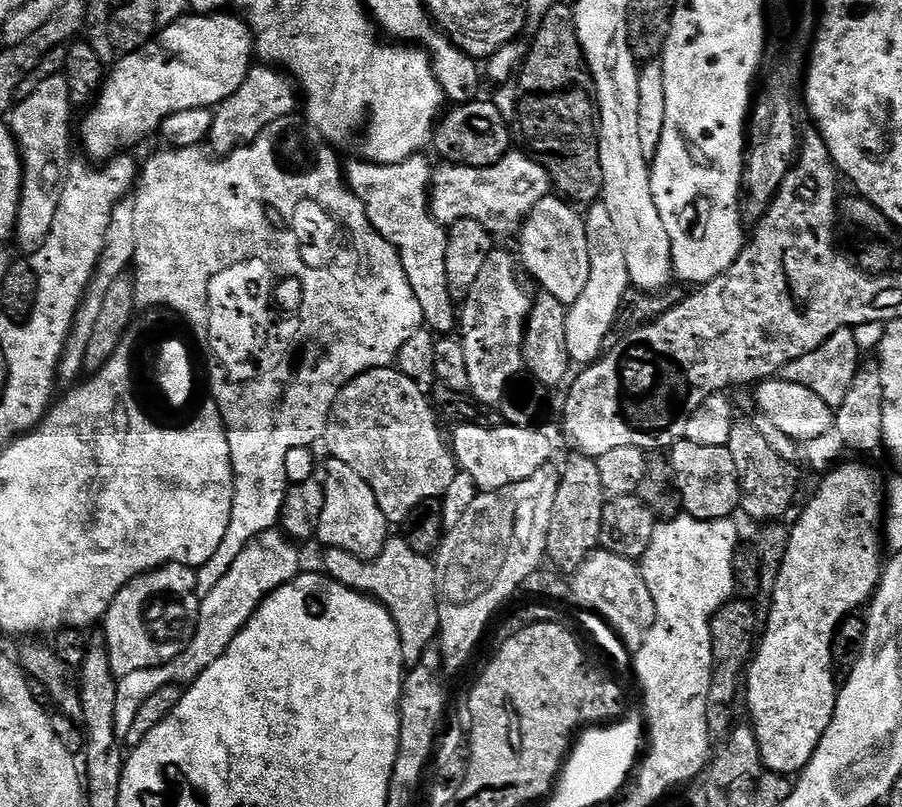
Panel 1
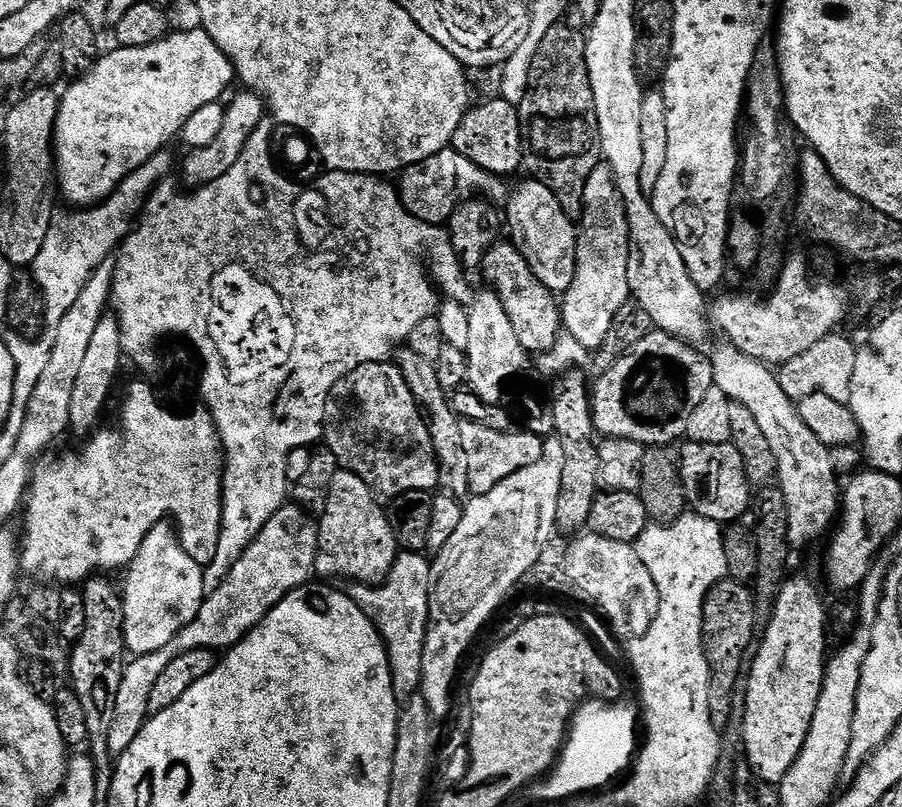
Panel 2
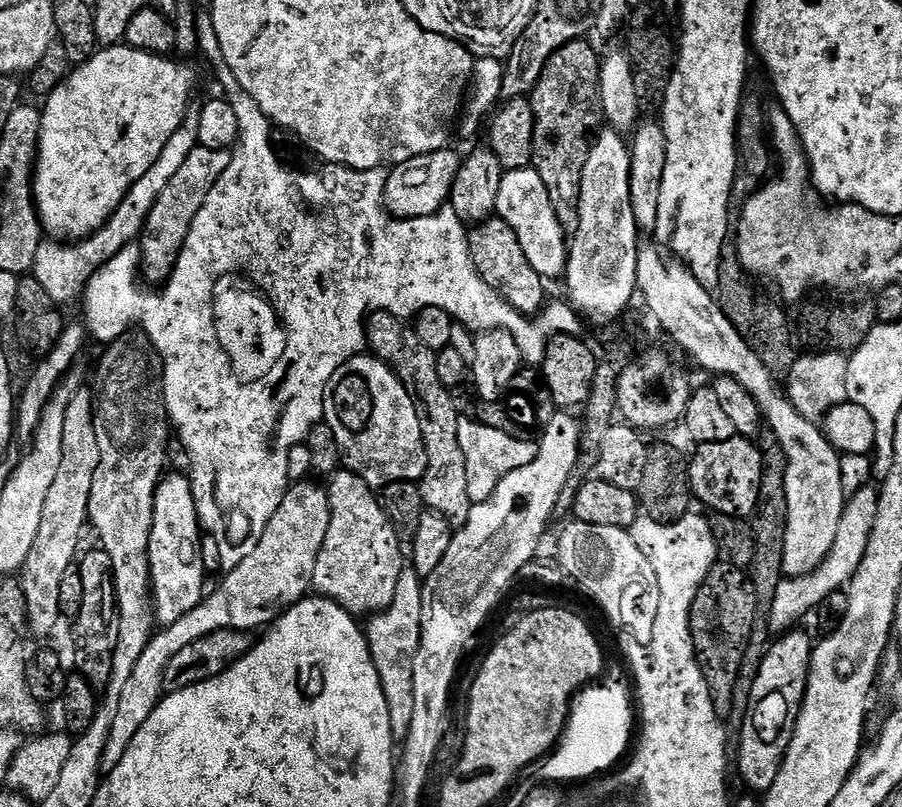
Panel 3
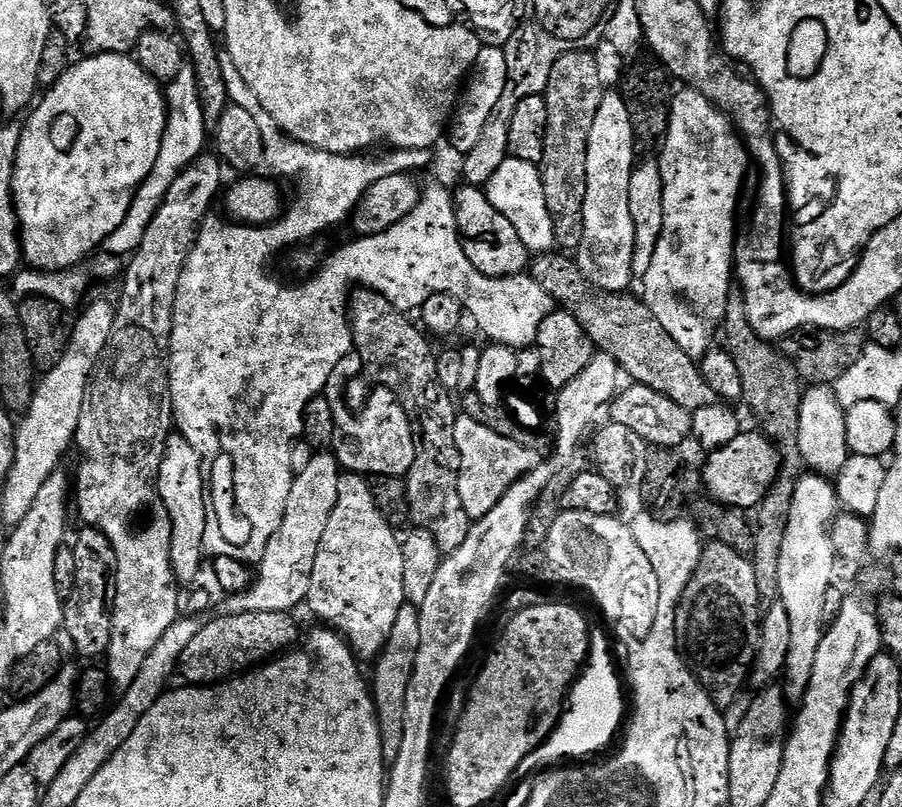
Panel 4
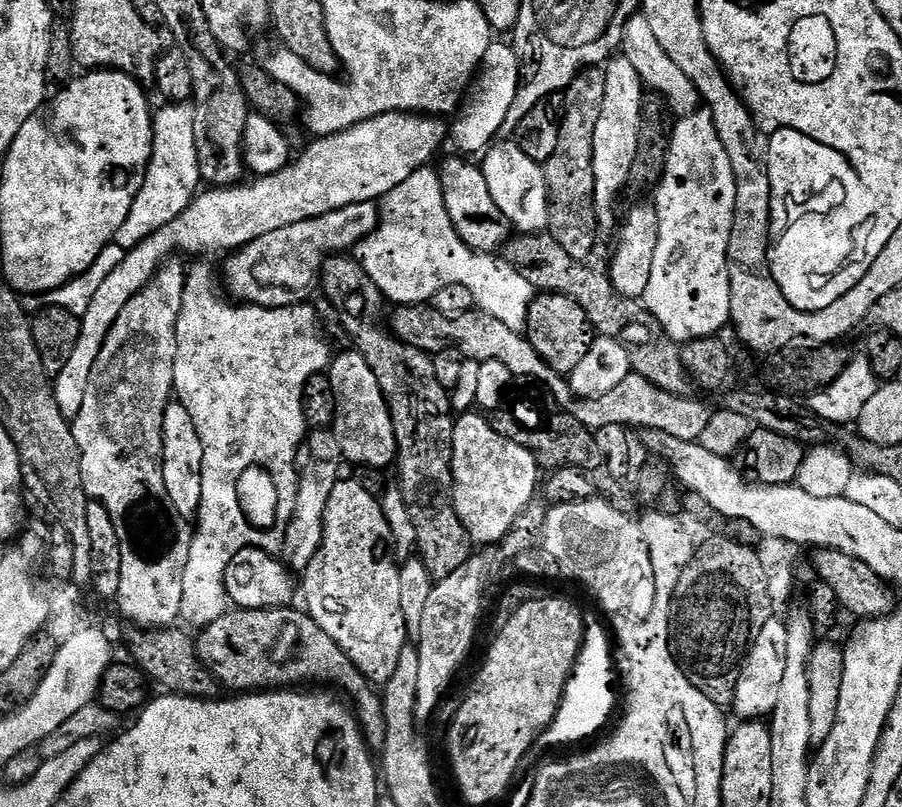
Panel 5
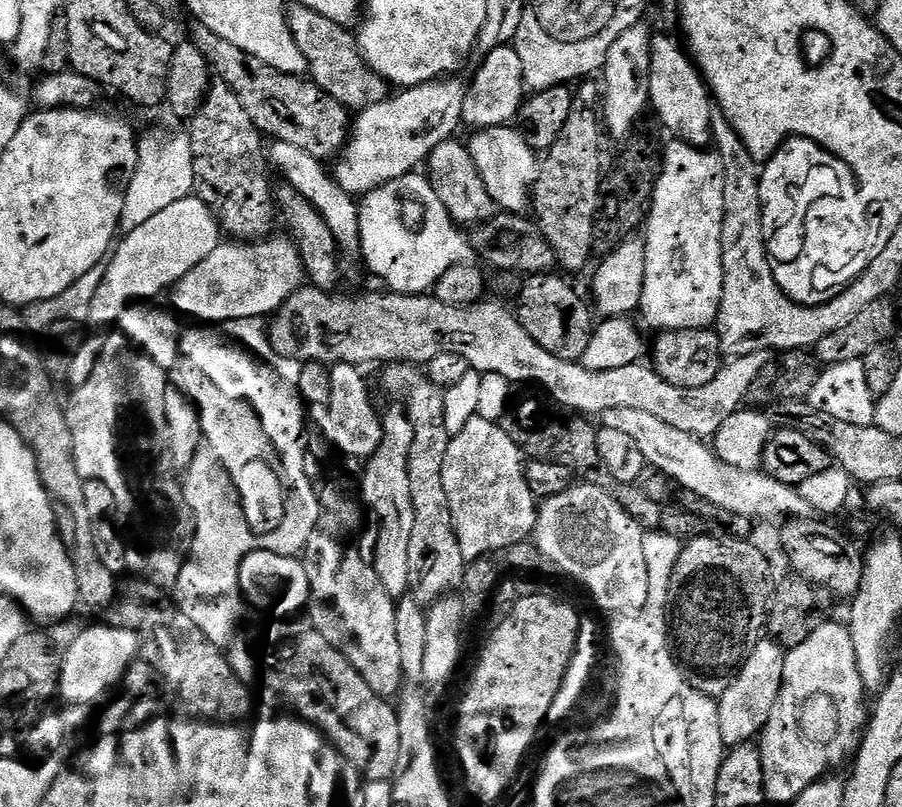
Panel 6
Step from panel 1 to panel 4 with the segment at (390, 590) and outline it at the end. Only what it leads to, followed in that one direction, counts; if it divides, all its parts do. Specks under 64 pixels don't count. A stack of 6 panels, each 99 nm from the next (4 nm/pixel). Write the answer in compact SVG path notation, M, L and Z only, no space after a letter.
M406 602L402 606L402 610L398 610L398 622L394 622L394 630L390 632L390 638L386 642L384 651L374 661L376 669L373 670L372 676L370 672L372 702L376 706L376 721L380 727L382 750L385 761L388 762L398 758L398 752L402 750L402 734L406 730L406 690L410 686L410 678L414 674L414 662L418 658L418 646L422 646L419 611L417 605Z

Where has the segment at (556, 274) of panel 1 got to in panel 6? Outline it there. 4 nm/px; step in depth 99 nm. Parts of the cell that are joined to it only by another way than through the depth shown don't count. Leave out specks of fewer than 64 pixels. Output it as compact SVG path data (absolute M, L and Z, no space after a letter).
M512 126L481 128L471 135L472 140L467 141L468 152L474 158L474 166L478 166L478 174L482 174L482 182L486 182L486 190L497 209L527 213L538 175L537 153L524 141L524 135Z

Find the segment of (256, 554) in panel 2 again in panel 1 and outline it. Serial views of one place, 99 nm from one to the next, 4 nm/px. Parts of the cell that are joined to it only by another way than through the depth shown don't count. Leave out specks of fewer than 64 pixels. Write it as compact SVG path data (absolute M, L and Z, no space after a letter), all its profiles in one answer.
M280 530L263 532L258 539L251 540L246 550L242 550L242 554L234 558L234 566L226 570L222 582L218 582L218 586L214 586L210 594L202 597L200 618L196 621L192 640L184 652L178 654L178 658L157 668L134 670L134 674L119 677L116 686L118 702L114 702L114 730L117 736L122 738L130 734L130 726L134 723L138 710L142 710L142 702L146 702L150 694L162 690L162 686L171 684L187 686L204 673L206 666L222 658L226 646L230 646L233 638L243 630L246 622L256 613L263 600L271 592L300 575L302 565L300 565L300 552L296 548L299 547Z

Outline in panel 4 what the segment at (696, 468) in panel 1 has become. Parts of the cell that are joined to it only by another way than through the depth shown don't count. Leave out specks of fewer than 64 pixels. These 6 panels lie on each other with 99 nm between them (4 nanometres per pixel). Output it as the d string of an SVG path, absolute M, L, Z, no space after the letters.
M759 430L741 431L740 436L734 438L734 442L726 442L726 446L715 448L707 453L706 459L708 461L704 464L704 484L708 487L707 495L737 510L759 508L770 486L774 486L780 476L778 450Z

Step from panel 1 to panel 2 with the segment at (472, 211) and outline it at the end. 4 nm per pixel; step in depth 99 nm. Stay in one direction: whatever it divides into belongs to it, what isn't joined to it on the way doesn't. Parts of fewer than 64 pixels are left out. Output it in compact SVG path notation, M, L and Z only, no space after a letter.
M452 147L443 148L438 154L404 169L398 176L398 191L404 209L414 218L427 224L443 225L454 214L454 210L464 200L484 197L500 202L509 195L510 188L501 177L493 172L484 172L470 158L455 152Z

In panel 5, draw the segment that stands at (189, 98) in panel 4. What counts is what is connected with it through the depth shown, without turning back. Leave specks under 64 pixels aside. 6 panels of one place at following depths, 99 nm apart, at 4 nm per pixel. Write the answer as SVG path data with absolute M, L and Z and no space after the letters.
M164 102L161 105L160 109L155 109L152 117L152 153L148 159L144 181L134 198L134 206L130 206L130 214L126 214L126 222L122 222L118 229L115 241L103 248L102 254L91 267L70 283L58 288L57 293L23 295L20 305L28 315L35 315L43 308L57 307L60 304L75 316L84 316L95 291L102 286L103 279L110 274L113 266L122 262L127 249L141 244L150 234L169 224L196 199L202 181L198 166L198 146L194 146L194 107L188 102Z

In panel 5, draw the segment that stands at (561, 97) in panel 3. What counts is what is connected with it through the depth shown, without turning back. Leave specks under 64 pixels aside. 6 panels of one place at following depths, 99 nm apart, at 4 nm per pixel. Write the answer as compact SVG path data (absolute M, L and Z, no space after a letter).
M581 68L569 82L562 95L564 117L560 127L558 146L543 164L548 187L547 231L570 254L570 258L587 261L596 244L596 203L594 202L594 126L602 114L602 98L606 94L604 68Z

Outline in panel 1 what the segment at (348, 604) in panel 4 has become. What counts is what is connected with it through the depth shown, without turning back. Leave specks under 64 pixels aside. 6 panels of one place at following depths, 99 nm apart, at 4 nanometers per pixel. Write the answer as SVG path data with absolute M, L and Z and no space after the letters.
M329 459L328 477L323 477L322 483L326 494L326 506L322 506L322 518L318 522L318 530L315 539L321 540L324 548L337 548L349 552L350 555L358 557L360 560L372 560L384 549L384 544L390 539L390 525L382 514L382 506L378 506L378 498L374 498L374 490L362 482L362 478L346 462L338 462Z

